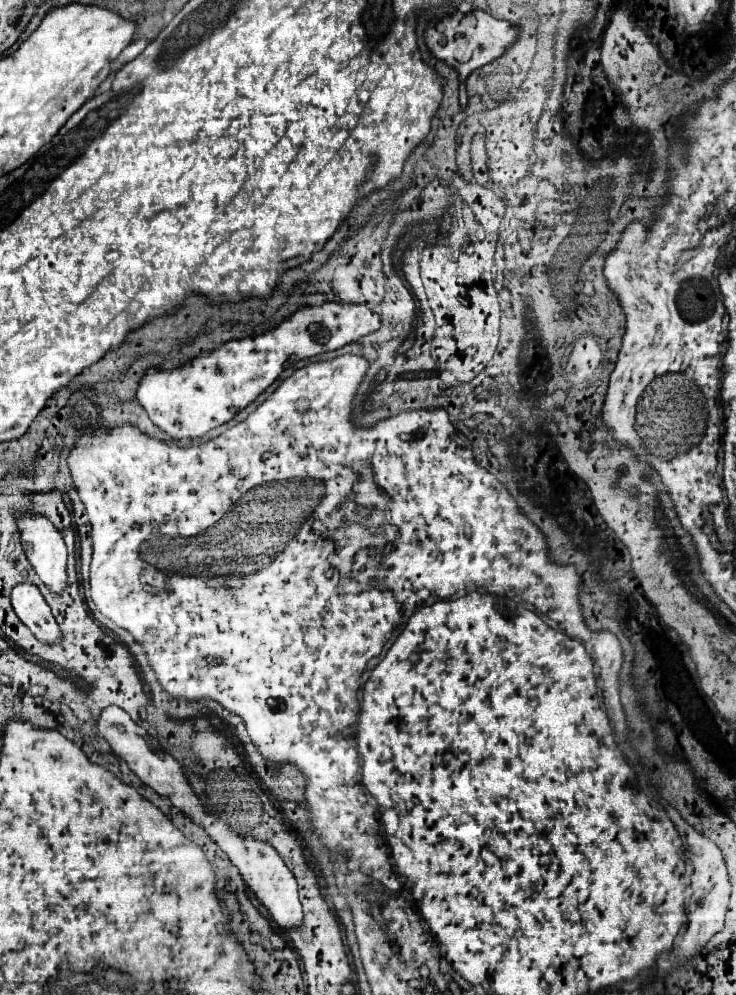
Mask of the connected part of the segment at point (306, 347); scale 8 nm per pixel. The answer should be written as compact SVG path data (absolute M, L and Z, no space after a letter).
M323 302L319 306L303 306L263 334L243 340L229 340L211 352L205 350L193 356L179 368L147 368L139 380L137 398L153 424L157 424L165 434L175 440L197 438L229 422L233 414L241 412L249 402L253 402L267 386L275 382L289 358L299 362L315 354L343 348L345 344L379 330L379 326L379 316L361 304Z

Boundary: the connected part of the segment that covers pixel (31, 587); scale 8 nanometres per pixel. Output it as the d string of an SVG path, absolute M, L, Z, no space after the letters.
M25 580L25 582L15 584L11 590L11 604L13 604L15 614L37 636L37 640L45 644L59 642L59 626L43 594L33 582Z

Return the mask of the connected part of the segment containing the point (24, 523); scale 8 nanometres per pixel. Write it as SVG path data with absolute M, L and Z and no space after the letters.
M25 512L23 518L17 520L17 530L33 570L55 594L63 592L67 580L67 548L61 532L49 518L35 512Z

